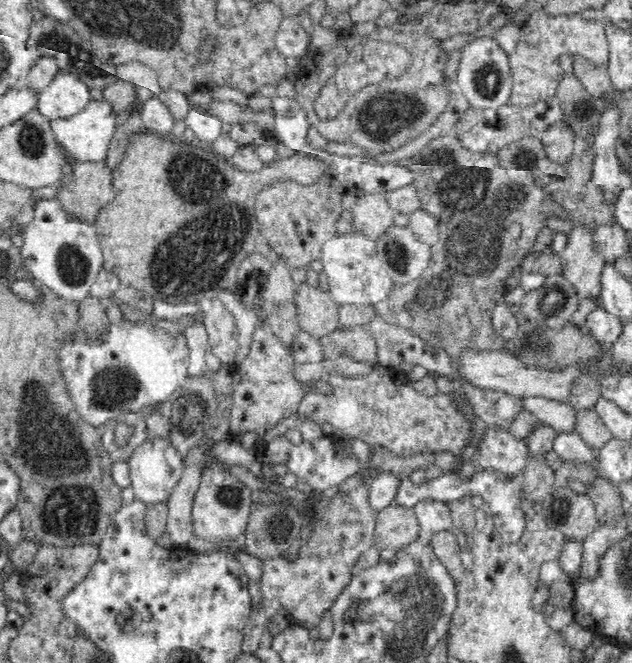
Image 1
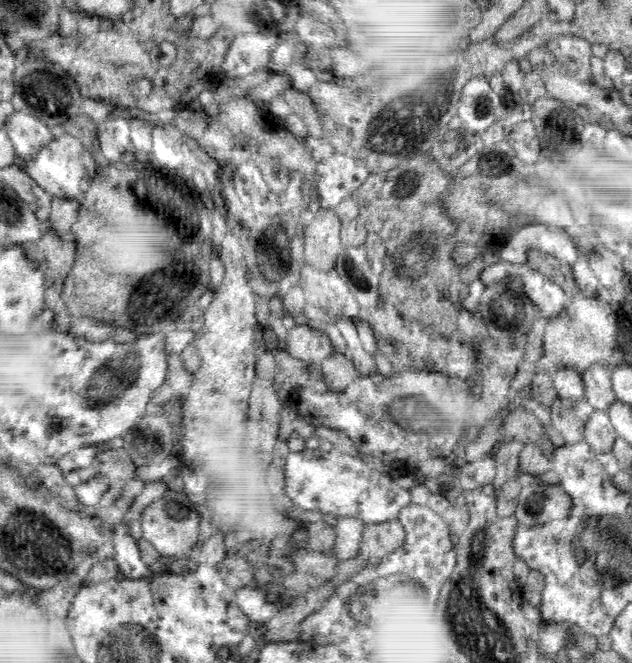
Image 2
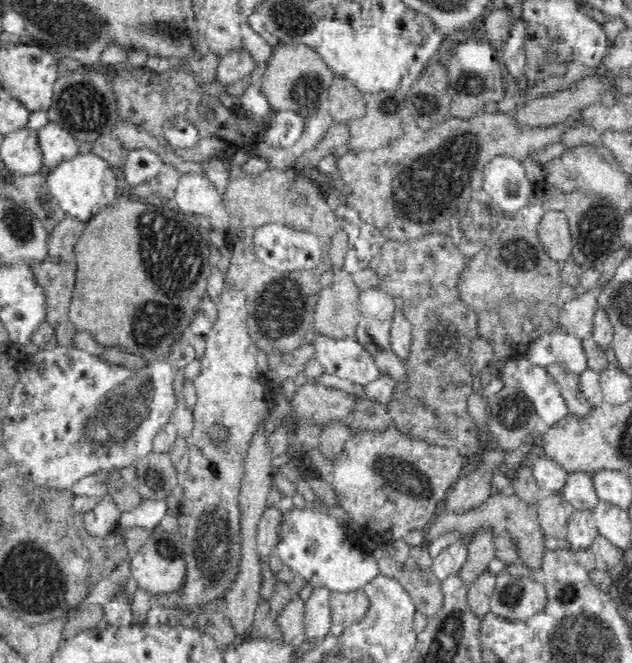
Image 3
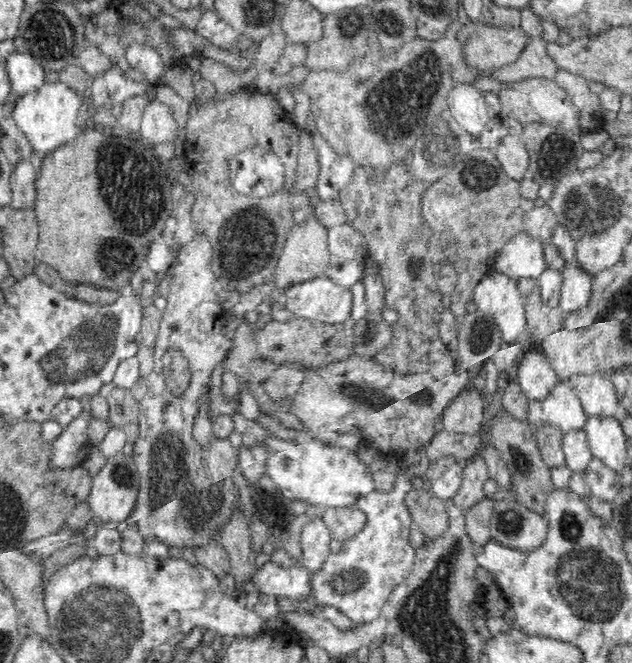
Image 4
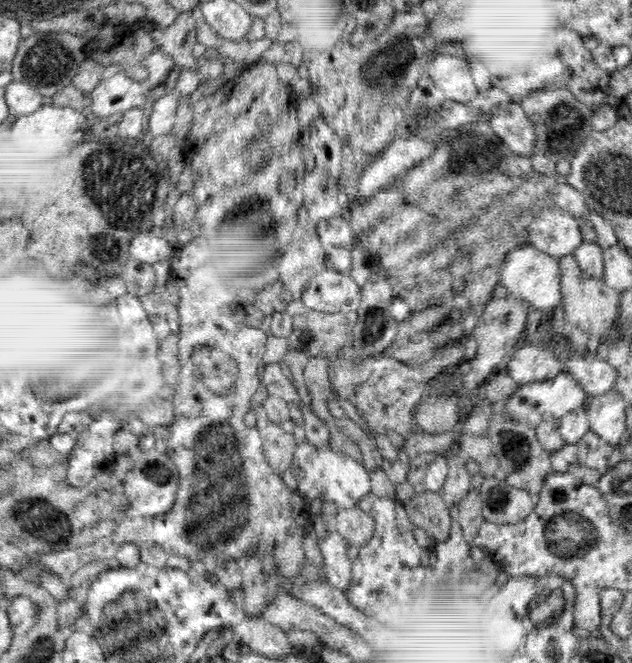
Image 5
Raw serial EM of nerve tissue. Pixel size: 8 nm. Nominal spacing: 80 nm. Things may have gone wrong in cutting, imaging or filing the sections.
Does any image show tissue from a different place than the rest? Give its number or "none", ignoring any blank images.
none

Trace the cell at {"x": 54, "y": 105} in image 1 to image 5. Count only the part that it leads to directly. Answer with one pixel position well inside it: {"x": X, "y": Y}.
{"x": 24, "y": 99}

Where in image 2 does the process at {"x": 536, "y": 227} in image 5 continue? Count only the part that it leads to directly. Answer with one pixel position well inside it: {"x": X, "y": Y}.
{"x": 556, "y": 240}

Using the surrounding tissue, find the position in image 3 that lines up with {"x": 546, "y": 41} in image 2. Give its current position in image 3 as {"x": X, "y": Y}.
{"x": 595, "y": 128}

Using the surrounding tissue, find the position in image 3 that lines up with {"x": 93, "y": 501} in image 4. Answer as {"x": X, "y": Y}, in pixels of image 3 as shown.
{"x": 129, "y": 568}

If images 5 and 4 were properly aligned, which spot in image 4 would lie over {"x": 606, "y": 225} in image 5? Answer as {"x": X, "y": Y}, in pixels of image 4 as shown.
{"x": 567, "y": 248}

